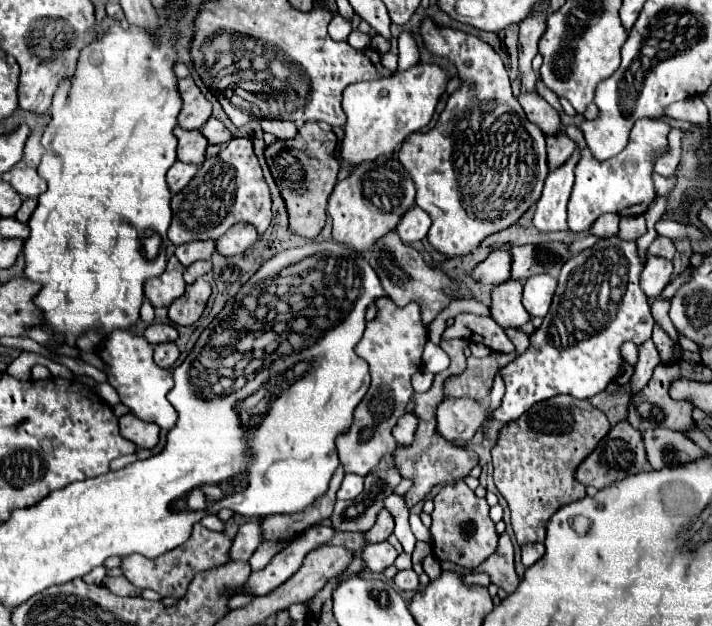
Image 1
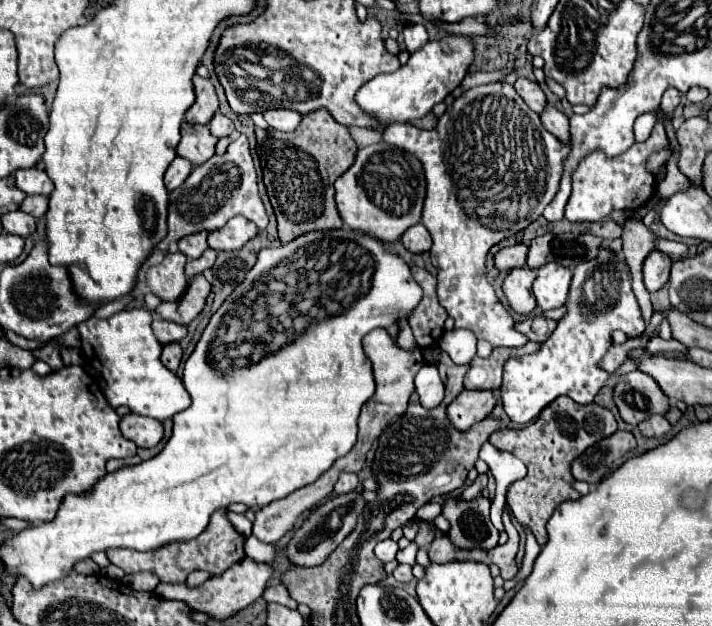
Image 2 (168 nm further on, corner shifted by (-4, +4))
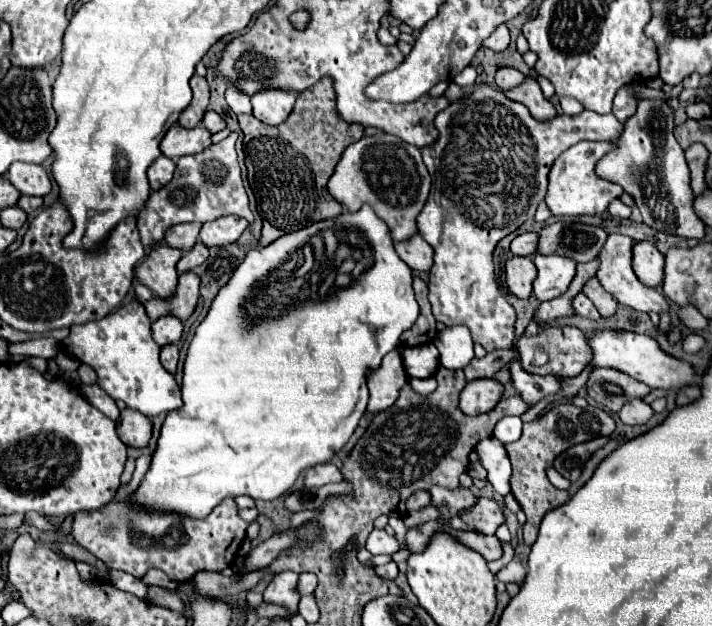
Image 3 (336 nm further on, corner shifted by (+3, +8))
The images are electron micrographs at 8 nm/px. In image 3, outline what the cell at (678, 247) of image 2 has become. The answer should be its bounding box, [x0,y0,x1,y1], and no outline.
[596,235,670,313]

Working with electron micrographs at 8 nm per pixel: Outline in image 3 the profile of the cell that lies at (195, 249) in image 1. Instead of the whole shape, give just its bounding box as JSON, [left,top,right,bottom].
[164,223,200,251]

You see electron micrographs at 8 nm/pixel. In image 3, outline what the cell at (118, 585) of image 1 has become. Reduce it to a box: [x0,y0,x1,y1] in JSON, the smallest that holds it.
[142,569,178,589]

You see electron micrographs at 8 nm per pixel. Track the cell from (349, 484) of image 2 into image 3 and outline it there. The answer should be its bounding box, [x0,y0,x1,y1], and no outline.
[304,463,344,487]

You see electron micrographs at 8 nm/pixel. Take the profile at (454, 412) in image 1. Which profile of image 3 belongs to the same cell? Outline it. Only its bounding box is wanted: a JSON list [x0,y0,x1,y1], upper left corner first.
[460,379,502,415]

